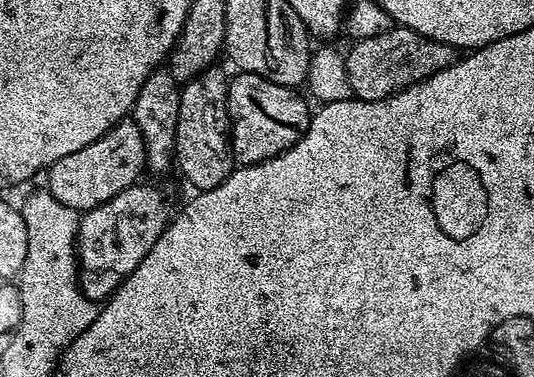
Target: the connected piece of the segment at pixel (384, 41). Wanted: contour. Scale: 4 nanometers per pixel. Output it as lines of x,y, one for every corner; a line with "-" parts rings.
395,26
388,34
376,38
353,41
349,46
350,52
345,53
346,77
351,93
360,100
383,100
417,80
427,80
432,74
452,66
456,59
456,50
452,46
401,26

